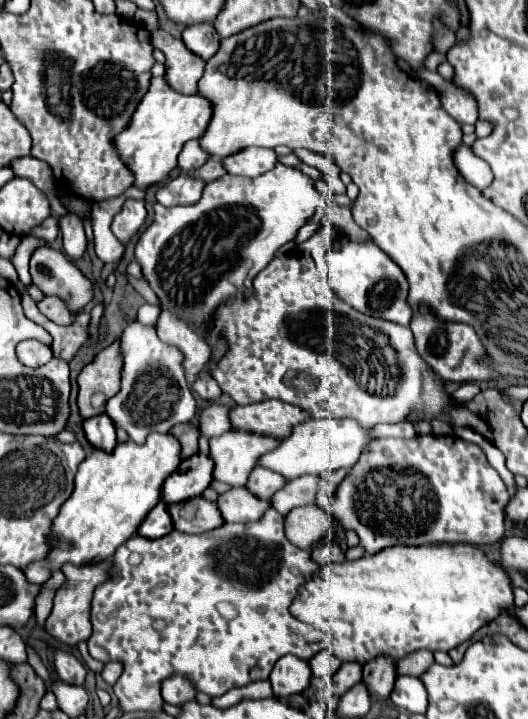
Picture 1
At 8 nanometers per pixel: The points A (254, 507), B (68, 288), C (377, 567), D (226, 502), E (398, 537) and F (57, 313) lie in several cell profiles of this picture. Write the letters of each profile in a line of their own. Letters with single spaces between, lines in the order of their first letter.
A D
B
C
E
F

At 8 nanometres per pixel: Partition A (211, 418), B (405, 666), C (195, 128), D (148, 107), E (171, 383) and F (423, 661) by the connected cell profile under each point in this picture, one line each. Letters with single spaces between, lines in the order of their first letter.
A
B F
C D
E

